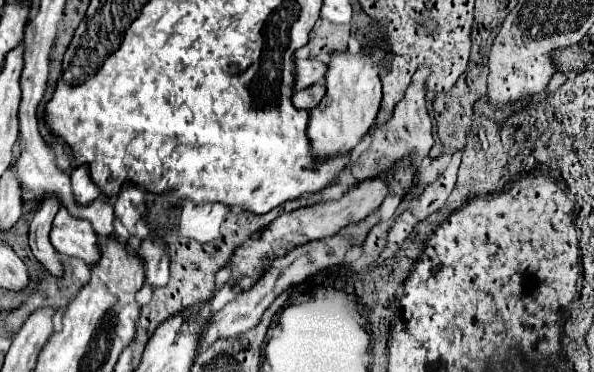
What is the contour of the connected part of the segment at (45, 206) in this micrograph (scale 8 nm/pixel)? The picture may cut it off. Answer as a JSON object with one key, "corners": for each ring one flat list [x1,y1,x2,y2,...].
{"corners":[[45,195,39,201,39,207,33,213,33,219,29,223,29,245,33,255,39,259,39,263,55,277,61,275,61,261,57,251,53,249,49,241,49,227,53,223,55,213,59,211,59,201,53,195]]}

